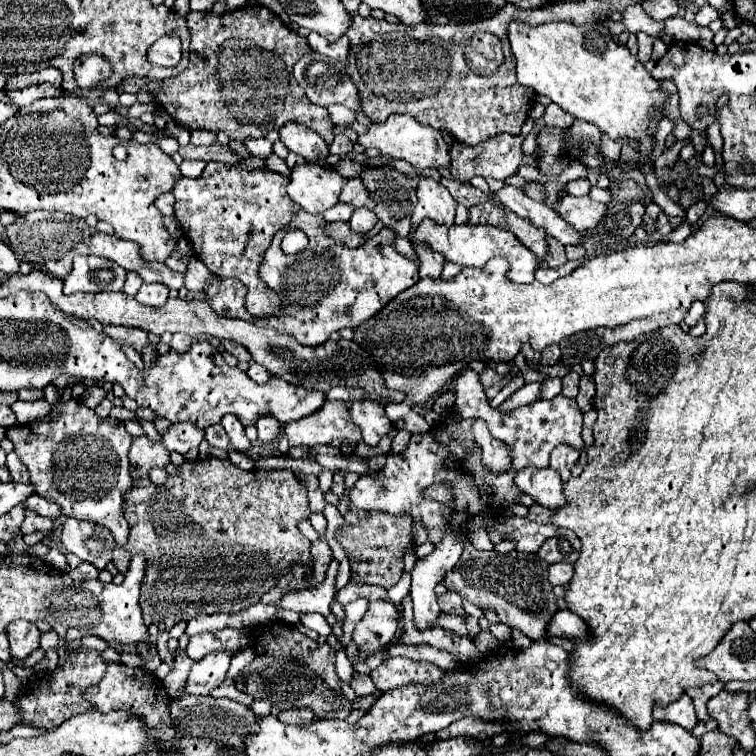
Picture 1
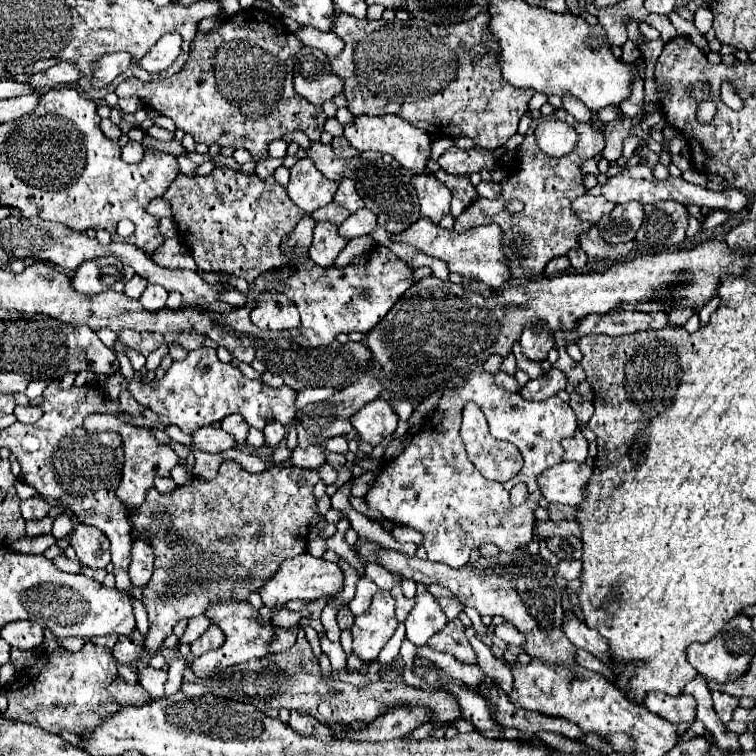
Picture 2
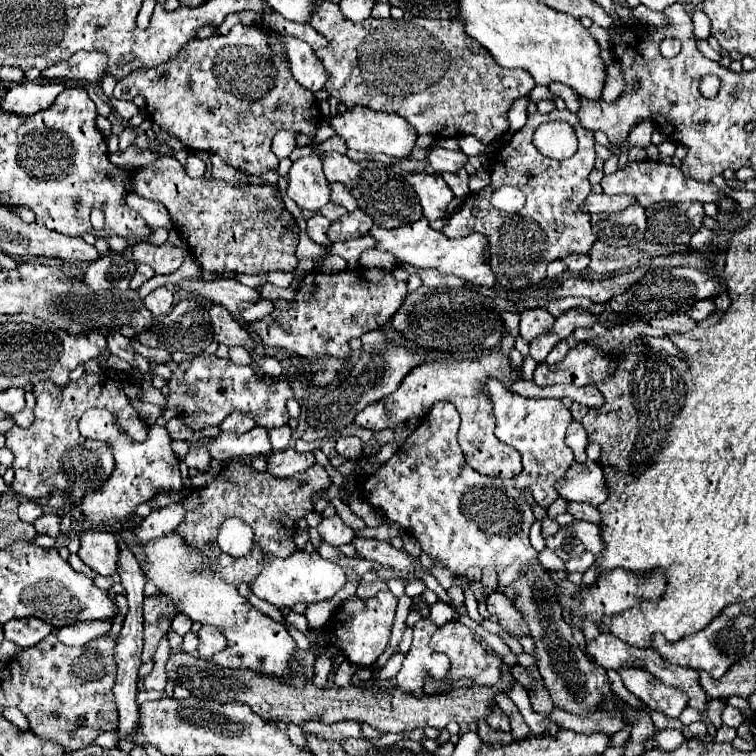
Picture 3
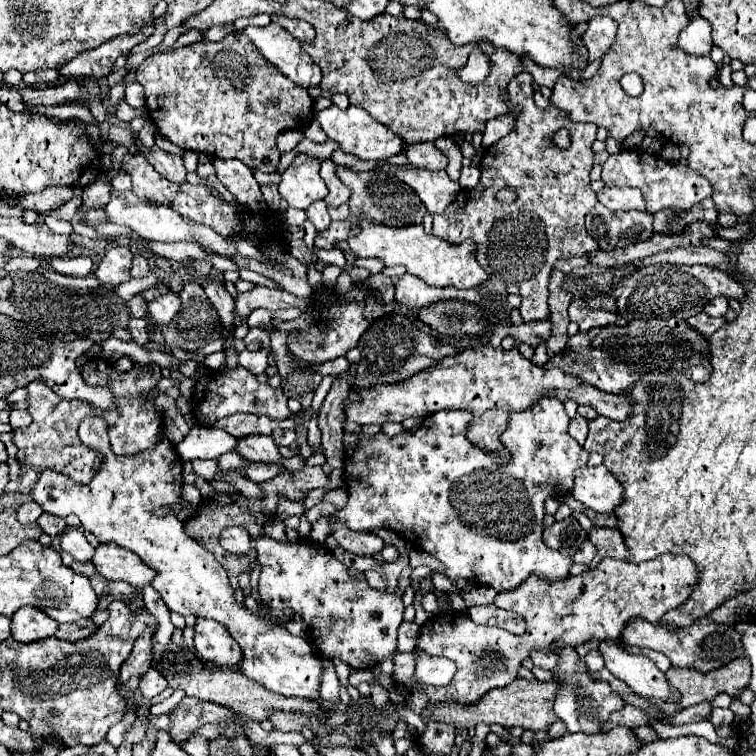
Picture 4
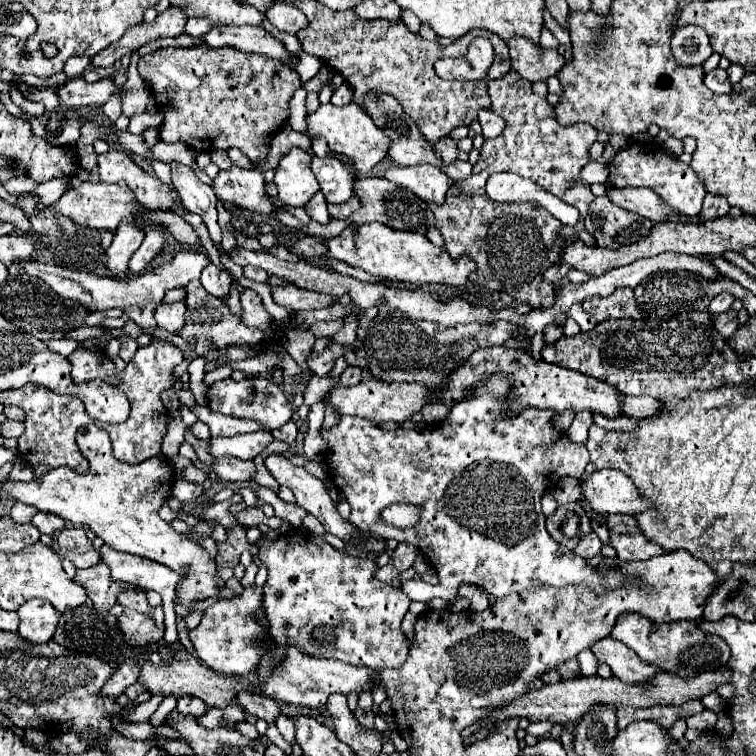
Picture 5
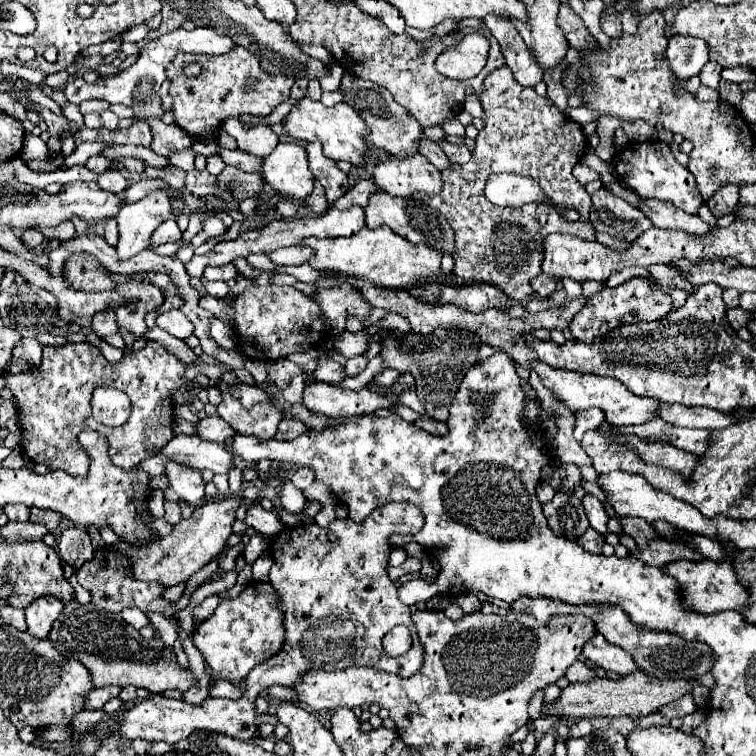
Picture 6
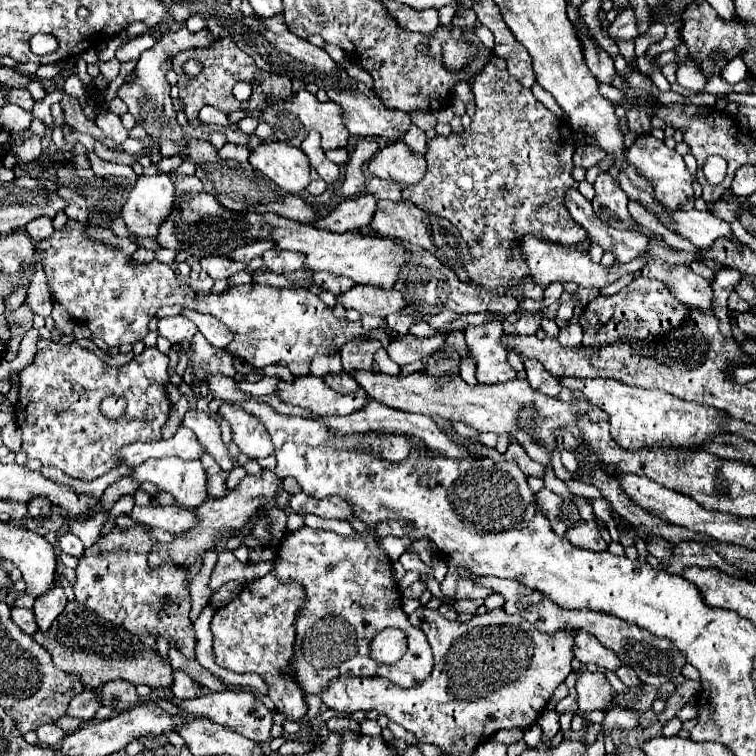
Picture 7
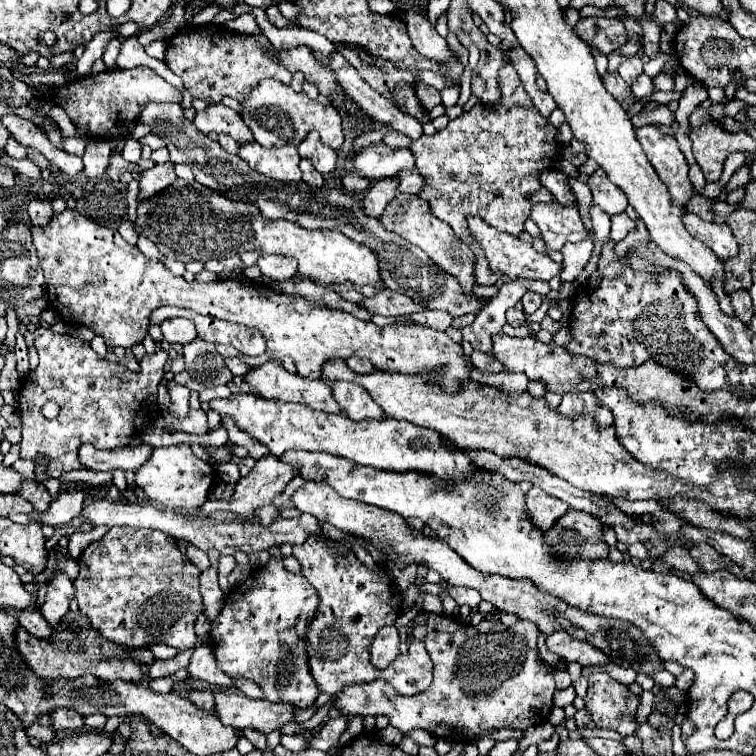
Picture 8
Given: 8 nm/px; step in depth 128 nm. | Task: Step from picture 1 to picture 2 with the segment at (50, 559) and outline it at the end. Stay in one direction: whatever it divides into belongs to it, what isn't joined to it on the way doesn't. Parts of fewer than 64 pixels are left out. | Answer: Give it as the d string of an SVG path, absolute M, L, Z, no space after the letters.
M66 556L54 558L54 564L56 564L62 572L68 572L68 574L78 574L80 568L82 568L82 564L80 564L78 560L70 560L70 558L66 558Z

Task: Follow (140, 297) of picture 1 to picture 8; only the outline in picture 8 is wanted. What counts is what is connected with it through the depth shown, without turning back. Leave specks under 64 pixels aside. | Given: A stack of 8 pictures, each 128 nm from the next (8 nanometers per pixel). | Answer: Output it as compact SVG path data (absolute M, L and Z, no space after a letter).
M172 318L172 320L166 320L162 326L162 334L164 334L164 340L168 344L180 344L180 346L186 346L188 342L192 342L196 338L196 328L190 320L184 320L184 318Z

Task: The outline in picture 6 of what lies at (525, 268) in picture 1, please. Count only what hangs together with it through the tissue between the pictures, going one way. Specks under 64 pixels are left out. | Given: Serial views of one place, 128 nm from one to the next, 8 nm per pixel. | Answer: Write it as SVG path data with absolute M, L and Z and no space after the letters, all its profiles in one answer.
M362 228L354 236L348 238L304 238L304 244L314 248L314 256L308 260L308 264L320 272L336 272L340 276L366 280L370 284L378 284L382 288L410 288L418 278L428 276L444 276L440 270L440 258L442 254L428 246L414 246L408 244L408 240L396 236L390 228Z

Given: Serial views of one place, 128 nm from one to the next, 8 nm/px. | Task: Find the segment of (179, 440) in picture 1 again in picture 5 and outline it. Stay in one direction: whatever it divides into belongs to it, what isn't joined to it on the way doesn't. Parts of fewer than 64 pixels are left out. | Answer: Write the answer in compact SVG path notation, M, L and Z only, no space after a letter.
M278 454L268 456L264 464L266 464L266 468L272 472L272 476L278 480L278 484L284 484L284 486L288 486L288 488L294 492L294 496L296 496L296 504L302 506L306 512L310 512L312 516L316 516L316 518L322 522L322 526L326 528L326 532L336 534L340 540L348 540L348 538L352 538L352 536L356 534L356 530L352 528L352 524L350 524L348 520L342 520L342 518L340 518L340 514L338 514L338 510L336 510L332 498L328 496L328 492L326 492L322 480L310 476L304 468L294 466L288 458L278 456Z

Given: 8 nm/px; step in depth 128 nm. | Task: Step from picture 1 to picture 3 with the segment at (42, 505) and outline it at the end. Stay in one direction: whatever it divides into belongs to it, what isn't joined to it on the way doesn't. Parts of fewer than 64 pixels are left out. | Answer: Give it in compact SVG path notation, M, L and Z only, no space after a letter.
M26 500L26 502L22 502L22 504L18 506L18 516L20 516L20 520L30 522L30 524L36 522L42 512L44 512L42 506L40 506L38 502L32 502L32 500Z

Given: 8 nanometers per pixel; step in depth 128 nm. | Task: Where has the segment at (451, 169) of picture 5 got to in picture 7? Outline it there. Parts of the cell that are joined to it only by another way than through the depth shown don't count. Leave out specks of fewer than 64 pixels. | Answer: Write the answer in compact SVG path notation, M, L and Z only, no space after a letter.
M412 124L412 126L406 130L406 134L402 136L402 142L404 142L410 150L422 154L422 152L426 150L426 142L428 142L428 138L426 138L426 134L424 134L416 124Z

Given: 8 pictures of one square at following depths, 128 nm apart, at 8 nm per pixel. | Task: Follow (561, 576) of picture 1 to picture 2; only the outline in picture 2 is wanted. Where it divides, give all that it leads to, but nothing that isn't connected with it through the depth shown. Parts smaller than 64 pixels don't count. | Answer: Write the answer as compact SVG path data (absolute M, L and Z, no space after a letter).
M562 560L558 564L558 574L566 580L574 580L574 578L580 578L582 574L582 562L580 560Z

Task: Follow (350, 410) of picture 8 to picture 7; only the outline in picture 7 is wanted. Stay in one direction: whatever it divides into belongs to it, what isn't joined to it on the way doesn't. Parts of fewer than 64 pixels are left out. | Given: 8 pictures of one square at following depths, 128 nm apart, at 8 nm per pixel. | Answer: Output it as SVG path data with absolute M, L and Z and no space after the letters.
M340 372L340 374L330 374L324 378L324 382L338 394L352 394L352 392L358 392L362 390L360 384L348 374L348 372Z

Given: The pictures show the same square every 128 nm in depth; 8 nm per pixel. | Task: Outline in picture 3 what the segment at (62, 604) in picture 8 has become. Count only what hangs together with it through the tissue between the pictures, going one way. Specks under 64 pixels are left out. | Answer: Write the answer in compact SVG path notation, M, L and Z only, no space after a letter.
M14 618L4 624L6 640L14 642L20 648L36 646L52 632L52 626L40 618Z

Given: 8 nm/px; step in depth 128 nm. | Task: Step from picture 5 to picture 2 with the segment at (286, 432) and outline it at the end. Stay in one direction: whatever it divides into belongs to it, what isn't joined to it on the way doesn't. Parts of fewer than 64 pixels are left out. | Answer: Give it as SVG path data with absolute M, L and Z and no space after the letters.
M274 422L274 424L268 424L262 432L264 432L264 438L266 438L266 444L268 444L268 446L274 446L274 448L276 448L276 446L284 440L284 436L286 436L286 428L284 428L282 424L276 424L276 422Z

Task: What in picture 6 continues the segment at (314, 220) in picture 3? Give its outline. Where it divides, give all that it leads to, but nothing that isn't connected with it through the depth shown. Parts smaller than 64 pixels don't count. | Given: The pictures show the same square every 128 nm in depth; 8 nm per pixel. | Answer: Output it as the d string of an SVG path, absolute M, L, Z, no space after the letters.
M314 180L314 190L312 190L312 194L306 198L306 204L308 204L308 206L312 208L312 212L316 212L316 214L324 214L324 212L326 212L328 202L326 202L324 188L322 188L322 184L320 184L318 180Z

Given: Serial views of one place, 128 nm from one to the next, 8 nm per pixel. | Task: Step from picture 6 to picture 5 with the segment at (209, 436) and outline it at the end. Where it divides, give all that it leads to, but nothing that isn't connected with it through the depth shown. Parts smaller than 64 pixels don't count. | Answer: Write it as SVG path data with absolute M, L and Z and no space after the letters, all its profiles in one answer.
M196 404L190 410L198 416L198 420L202 420L210 428L212 436L236 436L236 434L242 434L242 432L260 430L260 424L256 424L252 420L236 420L232 416L220 416L216 412L212 412L208 406Z

